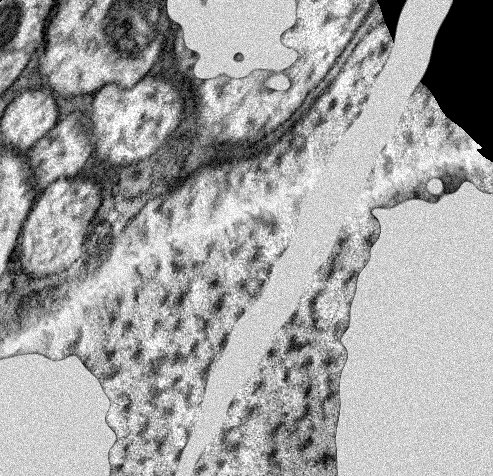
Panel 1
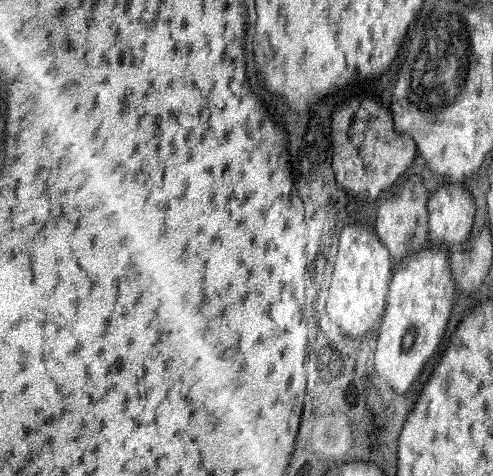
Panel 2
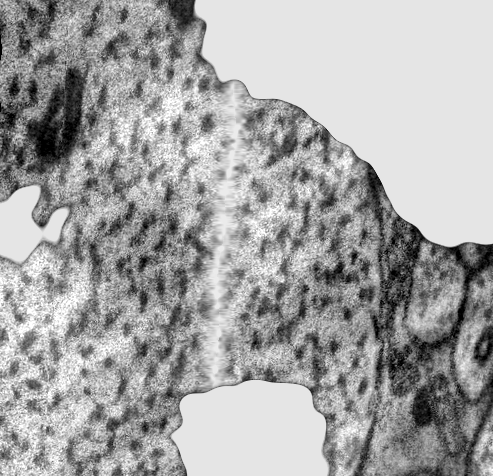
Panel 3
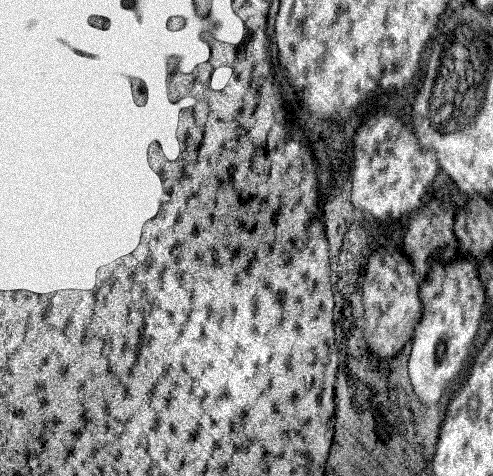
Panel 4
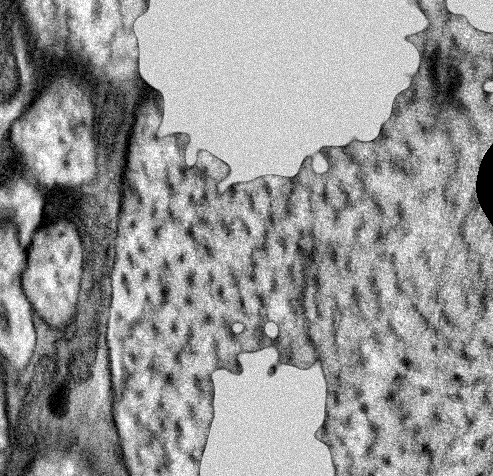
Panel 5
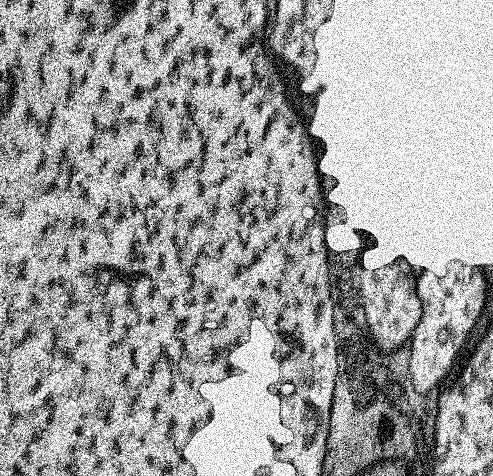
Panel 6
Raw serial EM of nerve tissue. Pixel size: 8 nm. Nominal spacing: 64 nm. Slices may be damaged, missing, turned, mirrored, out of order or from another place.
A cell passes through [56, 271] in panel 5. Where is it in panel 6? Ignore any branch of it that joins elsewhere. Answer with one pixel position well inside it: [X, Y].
[392, 310]

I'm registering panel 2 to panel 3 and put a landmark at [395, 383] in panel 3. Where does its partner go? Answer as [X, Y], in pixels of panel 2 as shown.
[322, 372]

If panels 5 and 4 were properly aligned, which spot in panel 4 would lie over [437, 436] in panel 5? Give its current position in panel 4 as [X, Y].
[5, 460]

